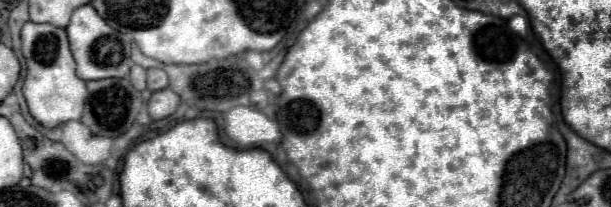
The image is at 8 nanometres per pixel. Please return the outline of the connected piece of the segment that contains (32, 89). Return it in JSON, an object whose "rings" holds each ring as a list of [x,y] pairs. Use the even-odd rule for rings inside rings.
{"rings":[[[27,21],[21,29],[21,53],[27,67],[23,95],[31,117],[47,129],[53,129],[65,121],[79,121],[87,99],[87,87],[85,81],[75,75],[75,61],[65,37],[65,29]]]}

